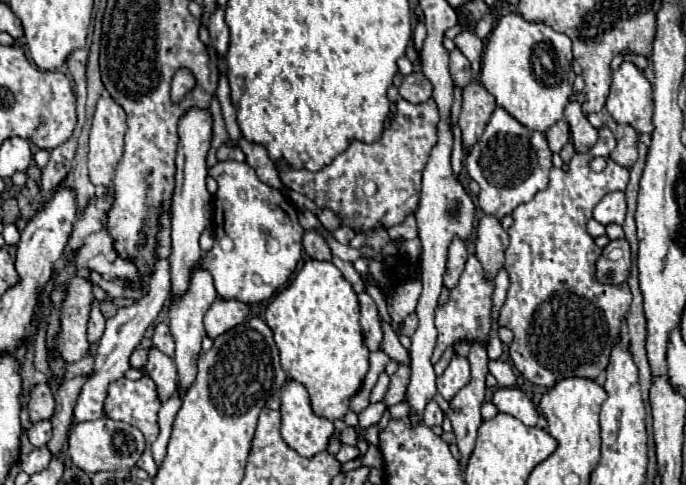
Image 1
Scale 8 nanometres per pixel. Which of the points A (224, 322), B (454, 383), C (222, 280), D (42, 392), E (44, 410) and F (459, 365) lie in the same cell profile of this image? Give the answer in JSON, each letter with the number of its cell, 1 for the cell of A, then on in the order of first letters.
{"A":1,"B":2,"C":3,"D":4,"E":4,"F":2}

